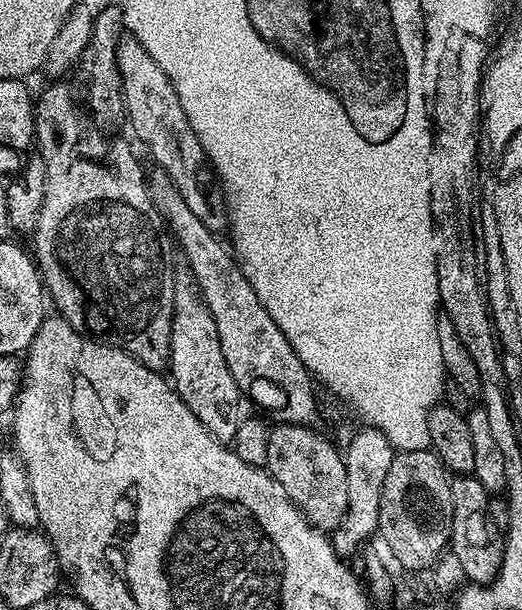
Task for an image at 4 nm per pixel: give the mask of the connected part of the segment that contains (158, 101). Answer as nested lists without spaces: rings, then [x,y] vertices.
[[[122,36],[119,40],[118,66],[122,81],[125,117],[128,120],[130,117],[130,126],[134,129],[135,136],[146,145],[147,152],[154,157],[153,165],[169,176],[176,192],[180,192],[180,196],[184,198],[184,204],[188,204],[188,208],[192,208],[193,214],[209,230],[222,232],[223,229],[225,231],[228,226],[226,195],[216,185],[216,175],[210,161],[206,159],[206,153],[202,150],[202,145],[192,128],[192,124],[188,124],[188,116],[184,116],[182,99],[178,97],[174,85],[170,83],[170,77],[163,72],[160,64],[156,64],[156,60],[152,60],[152,56],[148,56],[144,44],[140,44],[132,36]]]

